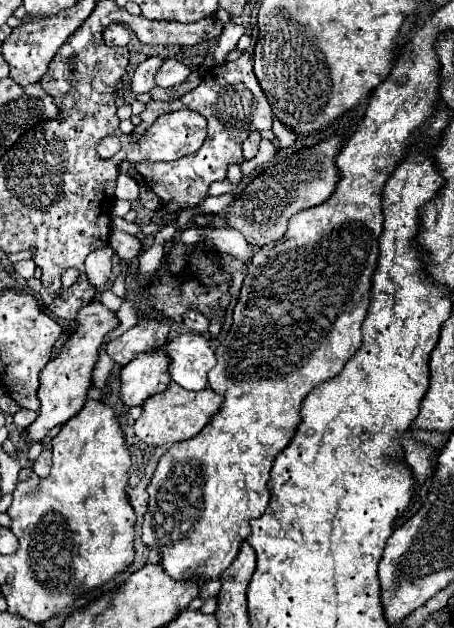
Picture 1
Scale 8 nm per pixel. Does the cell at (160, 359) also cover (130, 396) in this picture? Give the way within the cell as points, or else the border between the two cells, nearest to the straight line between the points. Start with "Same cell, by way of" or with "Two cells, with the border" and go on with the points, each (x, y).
Same cell, by way of (137, 373)

